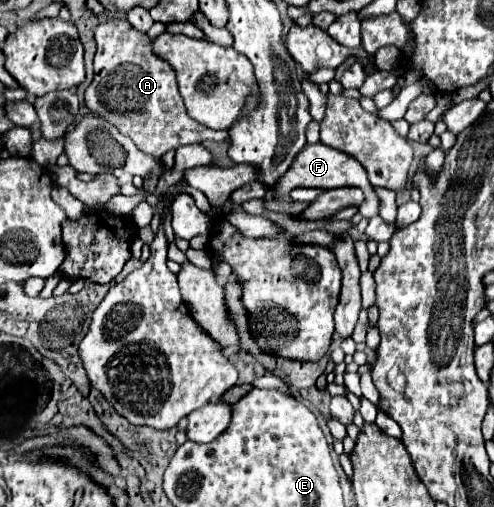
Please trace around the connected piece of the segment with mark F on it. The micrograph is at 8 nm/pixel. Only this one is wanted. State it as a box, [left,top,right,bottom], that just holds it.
[273,142,379,218]

